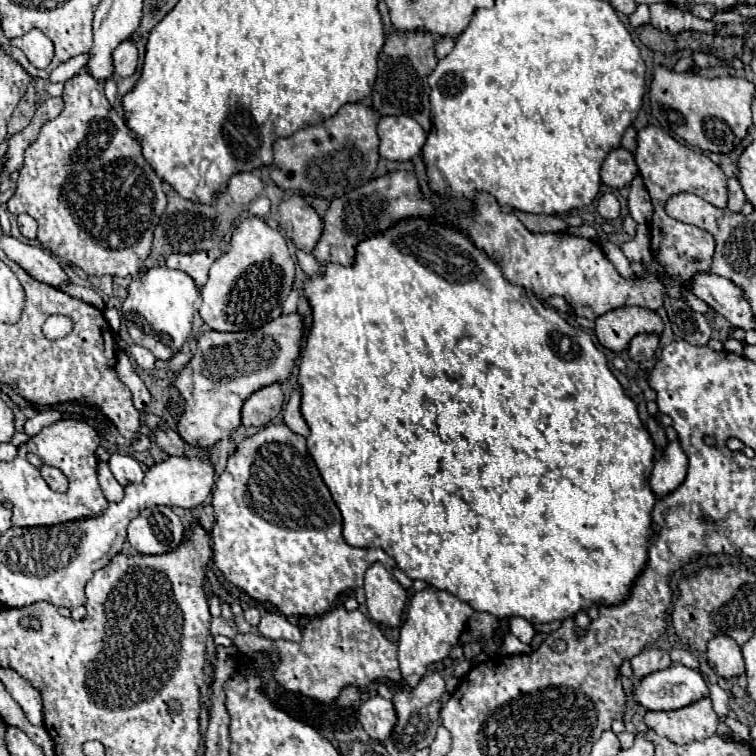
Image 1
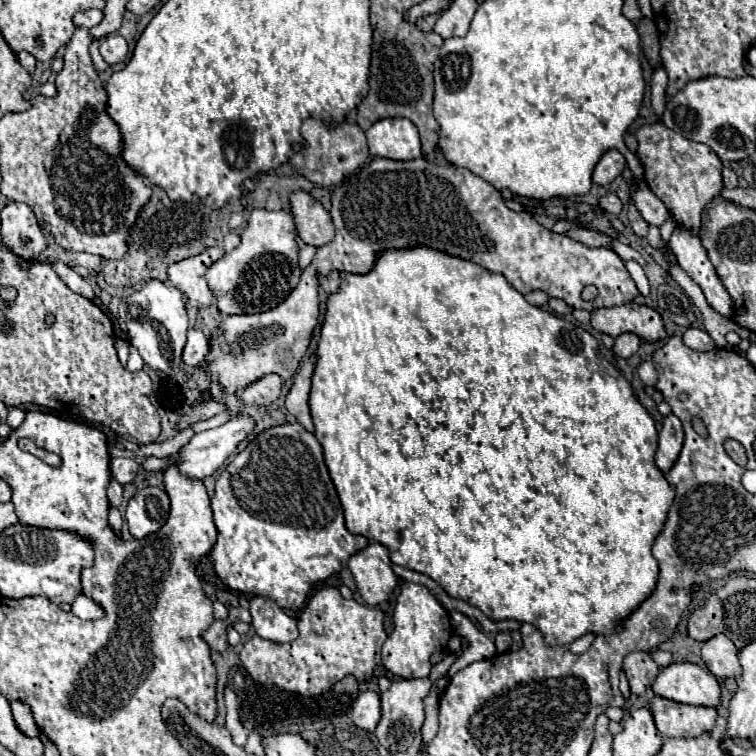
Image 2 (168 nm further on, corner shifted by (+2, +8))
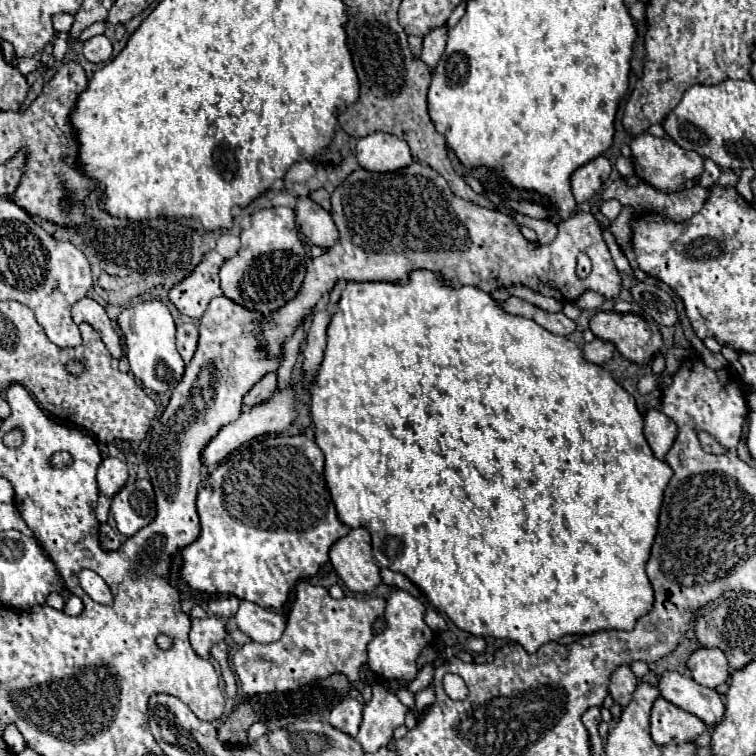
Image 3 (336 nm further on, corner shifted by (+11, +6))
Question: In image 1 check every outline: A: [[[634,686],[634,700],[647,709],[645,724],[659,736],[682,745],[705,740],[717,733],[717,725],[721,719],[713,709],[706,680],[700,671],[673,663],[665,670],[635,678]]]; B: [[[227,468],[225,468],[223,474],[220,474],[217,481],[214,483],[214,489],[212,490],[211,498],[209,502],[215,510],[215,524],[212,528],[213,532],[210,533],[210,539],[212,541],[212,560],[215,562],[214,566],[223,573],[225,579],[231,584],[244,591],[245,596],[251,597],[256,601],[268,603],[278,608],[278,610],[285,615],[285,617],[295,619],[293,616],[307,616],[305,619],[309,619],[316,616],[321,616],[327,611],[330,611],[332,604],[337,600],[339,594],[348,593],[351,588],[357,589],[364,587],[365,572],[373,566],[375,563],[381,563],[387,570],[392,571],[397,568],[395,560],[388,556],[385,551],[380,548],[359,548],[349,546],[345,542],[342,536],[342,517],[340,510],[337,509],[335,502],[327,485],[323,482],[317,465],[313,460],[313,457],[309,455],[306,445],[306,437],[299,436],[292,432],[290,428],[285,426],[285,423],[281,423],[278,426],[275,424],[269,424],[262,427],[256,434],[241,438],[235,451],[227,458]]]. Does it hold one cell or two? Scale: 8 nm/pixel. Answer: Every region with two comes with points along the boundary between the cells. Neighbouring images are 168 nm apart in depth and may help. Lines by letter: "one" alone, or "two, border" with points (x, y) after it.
A: two, border (707, 696), (705, 695), (677, 709), (647, 711)
B: one

